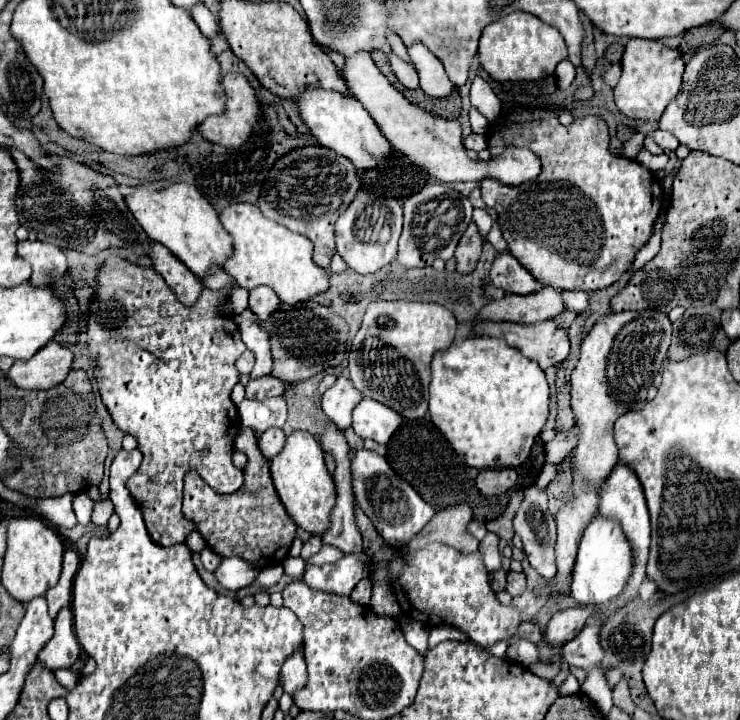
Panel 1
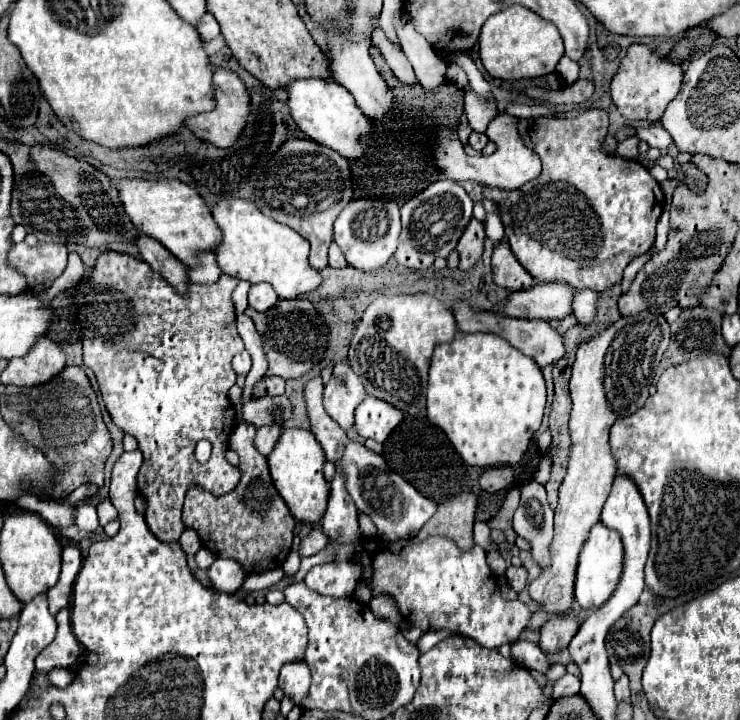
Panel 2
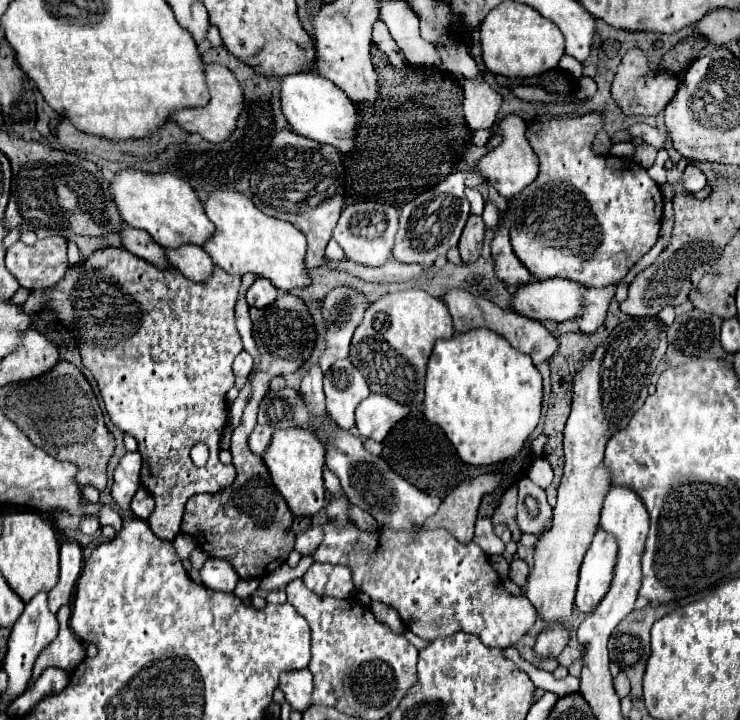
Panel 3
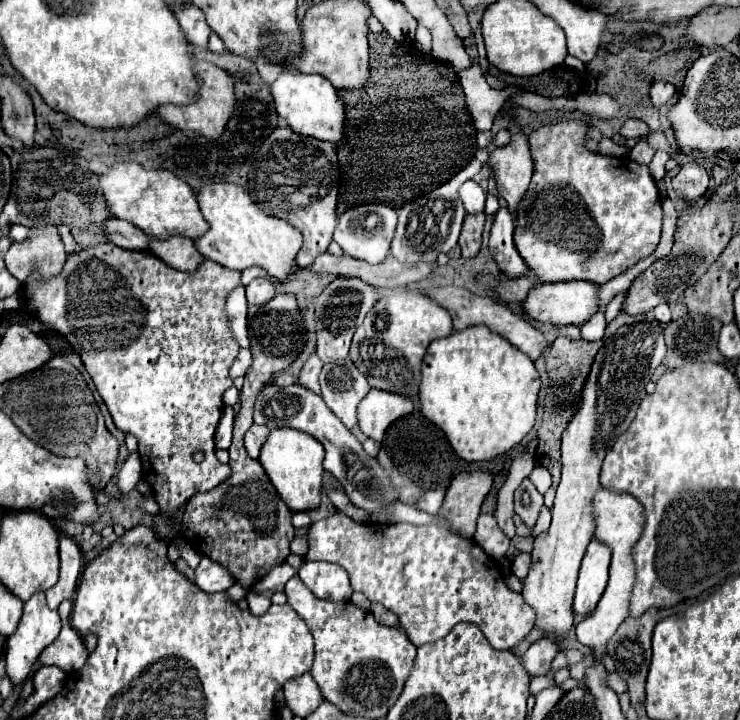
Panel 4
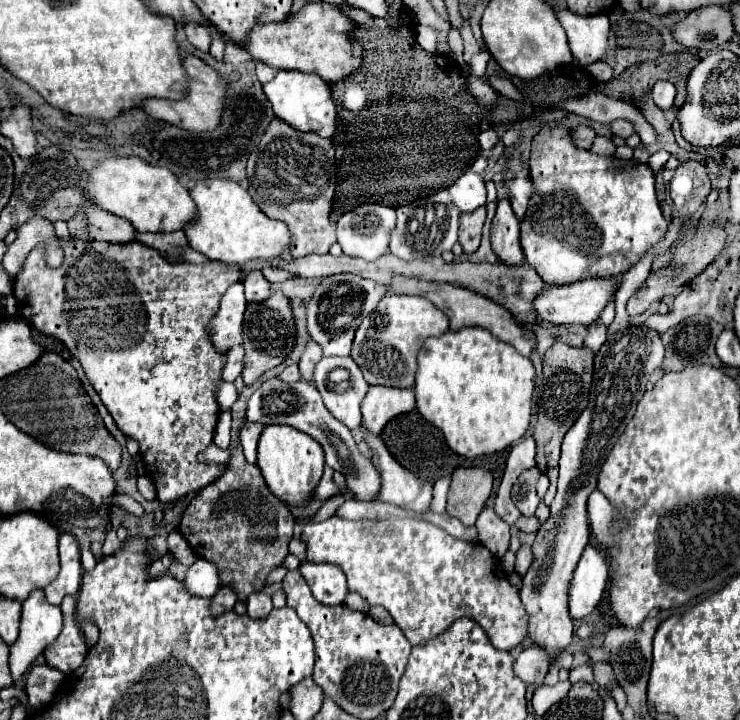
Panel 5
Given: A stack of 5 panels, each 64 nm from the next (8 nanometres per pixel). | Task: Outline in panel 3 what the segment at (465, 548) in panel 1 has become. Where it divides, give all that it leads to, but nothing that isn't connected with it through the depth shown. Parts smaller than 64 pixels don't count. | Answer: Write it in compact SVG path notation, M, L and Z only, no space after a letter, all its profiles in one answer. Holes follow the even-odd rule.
M482 474L478 478L462 480L440 504L438 512L426 520L426 528L446 528L460 540L468 544L474 536L474 524L480 500L486 492L492 492L502 478L498 474Z

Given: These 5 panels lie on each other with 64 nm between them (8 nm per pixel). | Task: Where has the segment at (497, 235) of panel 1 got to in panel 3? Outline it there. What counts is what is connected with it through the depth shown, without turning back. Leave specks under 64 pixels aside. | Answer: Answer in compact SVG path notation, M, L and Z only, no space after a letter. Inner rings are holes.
M488 202L486 204L486 208L484 208L484 214L482 214L482 218L484 218L484 222L486 222L486 226L488 228L496 228L498 226L498 220L500 220L500 216L498 216L500 212L498 212L498 208L496 208L496 204L494 202Z

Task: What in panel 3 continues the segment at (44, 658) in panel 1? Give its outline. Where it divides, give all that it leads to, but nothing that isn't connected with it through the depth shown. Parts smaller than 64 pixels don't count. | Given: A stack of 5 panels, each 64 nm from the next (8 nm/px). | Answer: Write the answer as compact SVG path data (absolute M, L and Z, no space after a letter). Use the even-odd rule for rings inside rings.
M62 606L58 610L58 622L60 622L60 634L56 636L56 640L50 646L46 646L40 652L27 689L34 685L44 668L56 666L56 668L62 668L66 672L72 672L86 658L84 644L78 640L78 636L70 628L70 606Z

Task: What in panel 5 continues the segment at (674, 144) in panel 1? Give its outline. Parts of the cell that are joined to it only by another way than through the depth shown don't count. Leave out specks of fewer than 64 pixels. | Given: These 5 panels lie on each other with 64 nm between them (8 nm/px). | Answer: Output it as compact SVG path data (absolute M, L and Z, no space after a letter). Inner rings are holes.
M614 120L608 126L610 126L610 132L620 138L628 138L634 132L634 126L628 120Z

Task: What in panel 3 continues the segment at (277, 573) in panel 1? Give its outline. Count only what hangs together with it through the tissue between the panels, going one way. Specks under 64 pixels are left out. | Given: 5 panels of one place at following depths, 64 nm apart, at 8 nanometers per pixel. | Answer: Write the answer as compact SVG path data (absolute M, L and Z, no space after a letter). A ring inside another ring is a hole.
M240 580L234 588L234 596L244 600L244 598L252 596L256 592L256 588L258 588L258 580Z

